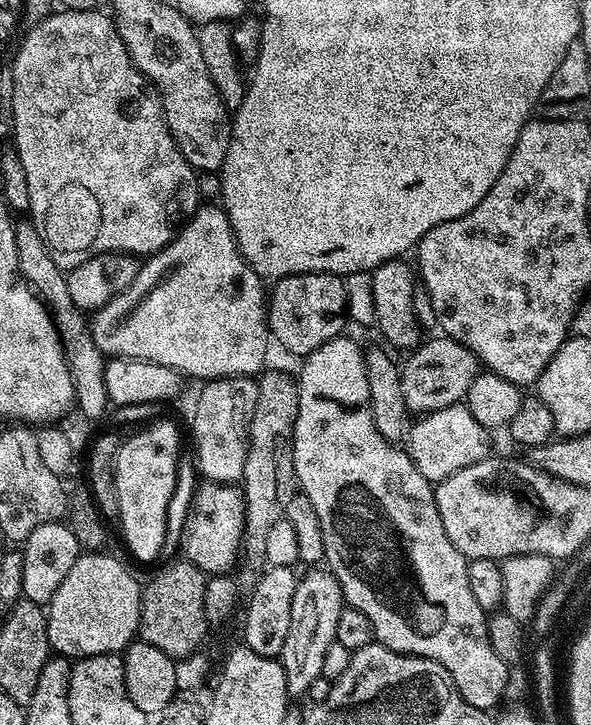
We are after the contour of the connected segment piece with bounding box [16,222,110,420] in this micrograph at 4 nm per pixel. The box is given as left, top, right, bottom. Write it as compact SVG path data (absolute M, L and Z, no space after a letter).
M31 222L16 224L16 253L18 254L18 270L21 278L39 296L48 313L52 315L52 321L56 324L56 333L60 336L60 345L74 382L75 407L78 412L80 408L81 414L86 419L96 420L107 408L110 408L110 401L104 385L106 356L92 338L90 324L85 313L74 306L74 298L70 298L70 290L66 290L68 278L65 269L57 266L54 258L50 258L50 250L46 246L46 242L38 234L36 225Z

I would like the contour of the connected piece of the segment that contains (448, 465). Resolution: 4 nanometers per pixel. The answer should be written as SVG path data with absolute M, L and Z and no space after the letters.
M463 403L446 406L444 409L423 413L420 420L411 425L406 437L408 457L418 466L418 474L422 478L439 482L450 478L450 474L458 474L458 470L466 470L466 466L474 466L474 462L485 459L489 455L489 429L482 426L470 414Z

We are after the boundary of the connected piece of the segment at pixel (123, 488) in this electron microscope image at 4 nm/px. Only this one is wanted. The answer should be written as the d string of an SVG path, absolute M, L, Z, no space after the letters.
M153 419L147 426L136 430L141 432L125 439L116 455L118 527L133 558L144 564L152 559L155 561L162 550L162 538L166 538L166 510L174 494L176 471L182 455L179 430L170 421L162 419Z

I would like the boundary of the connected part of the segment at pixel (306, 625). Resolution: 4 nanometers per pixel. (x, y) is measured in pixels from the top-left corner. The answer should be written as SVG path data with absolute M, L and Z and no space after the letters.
M316 566L305 576L301 575L294 590L294 603L290 606L290 630L286 633L286 646L282 646L278 657L286 674L289 697L307 697L310 686L322 676L322 658L326 650L336 643L338 614L346 607L339 582L331 572Z

